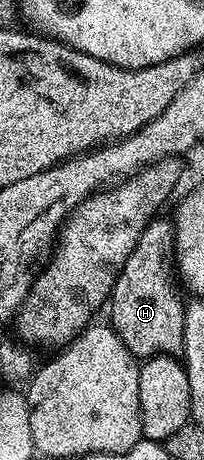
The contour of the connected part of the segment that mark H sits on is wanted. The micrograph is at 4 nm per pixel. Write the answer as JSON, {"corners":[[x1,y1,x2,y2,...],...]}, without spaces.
{"corners":[[150,219,143,234,139,234,139,242,135,242,135,250,131,250,127,262,123,262,123,270,118,274,107,301,108,323,123,346,127,346,130,354,138,358,180,357,185,350,183,326,186,301,177,297,177,288,173,285,174,273,171,271,175,224,172,219,161,219]]}

